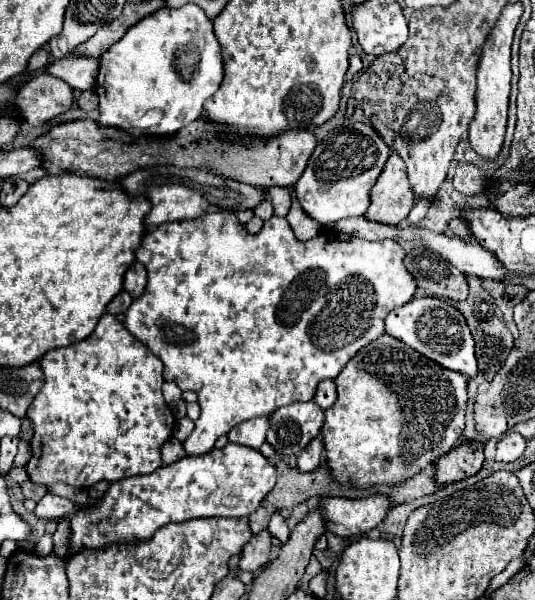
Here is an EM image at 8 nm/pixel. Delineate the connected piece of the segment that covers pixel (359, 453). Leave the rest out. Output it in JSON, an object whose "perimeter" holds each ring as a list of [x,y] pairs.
{"perimeter":[[[383,334],[379,336],[375,342],[371,342],[371,346],[367,346],[367,350],[359,350],[359,354],[355,354],[355,358],[351,358],[351,362],[347,362],[347,366],[341,370],[339,378],[335,378],[337,384],[337,400],[335,404],[325,412],[325,424],[321,430],[323,436],[323,444],[325,444],[325,452],[327,452],[327,462],[329,468],[337,474],[339,482],[347,484],[347,486],[355,486],[355,488],[367,488],[371,484],[397,484],[405,478],[411,478],[413,474],[421,472],[427,464],[435,464],[443,454],[447,454],[455,440],[461,436],[463,428],[465,428],[465,404],[467,404],[467,376],[443,368],[439,366],[435,360],[419,354],[417,350],[407,348],[407,344]]]}

